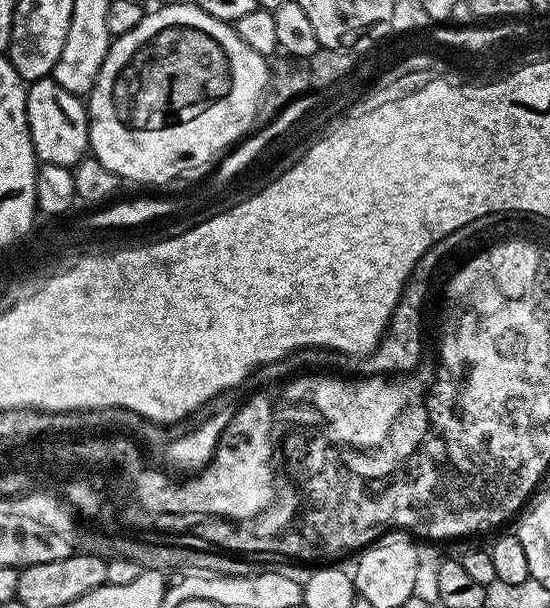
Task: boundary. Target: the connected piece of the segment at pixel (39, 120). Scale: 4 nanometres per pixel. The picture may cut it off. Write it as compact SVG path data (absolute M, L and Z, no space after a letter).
M52 77L39 78L27 87L28 127L32 147L41 163L62 164L75 168L89 153L88 108L81 95L66 92Z

